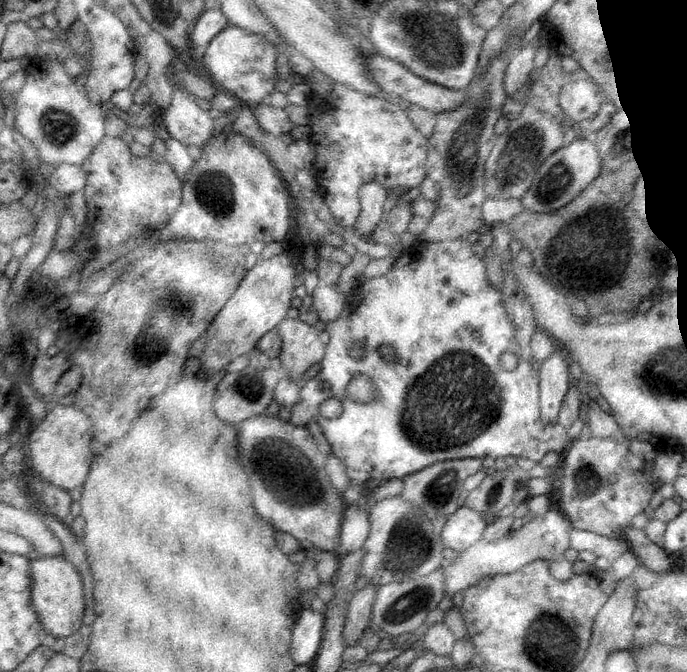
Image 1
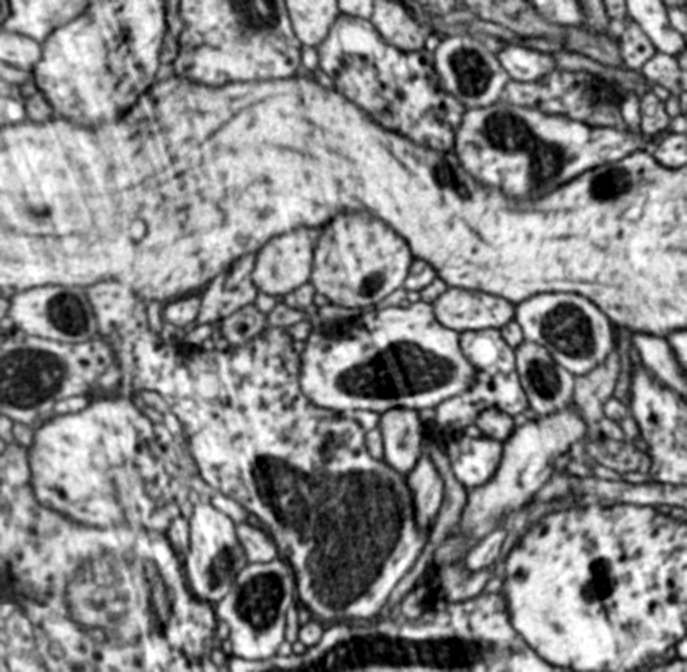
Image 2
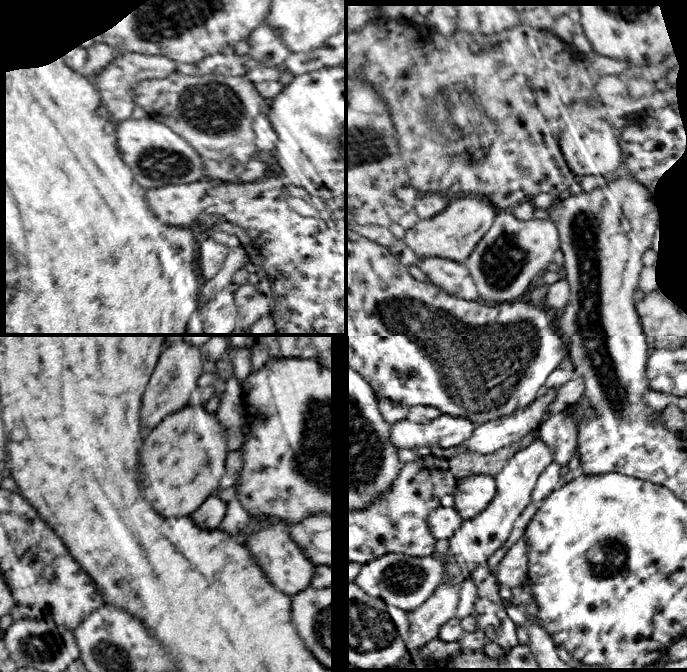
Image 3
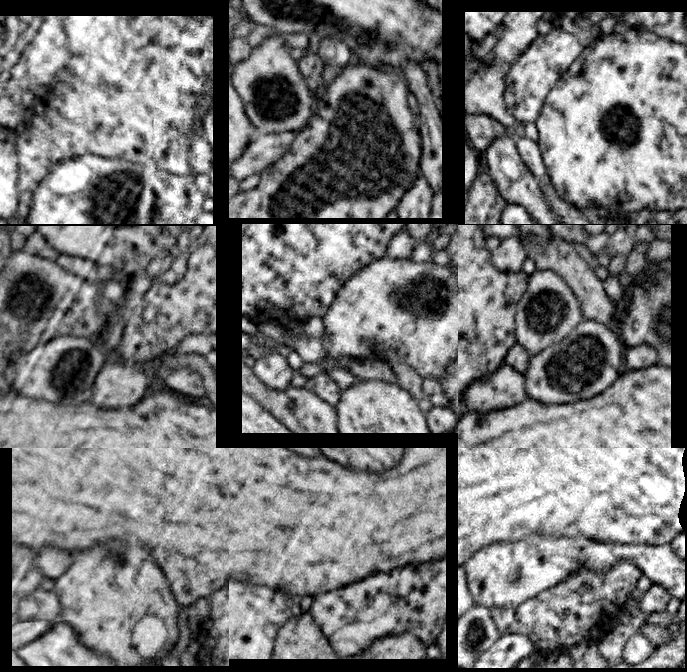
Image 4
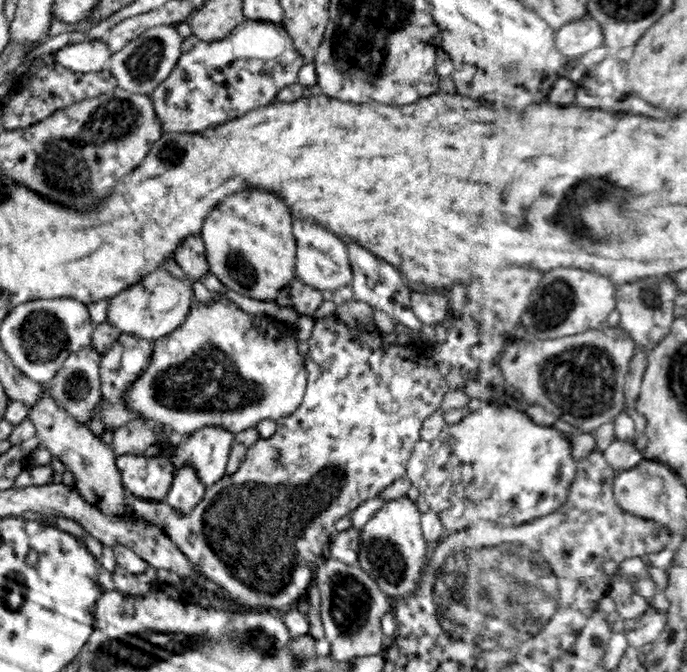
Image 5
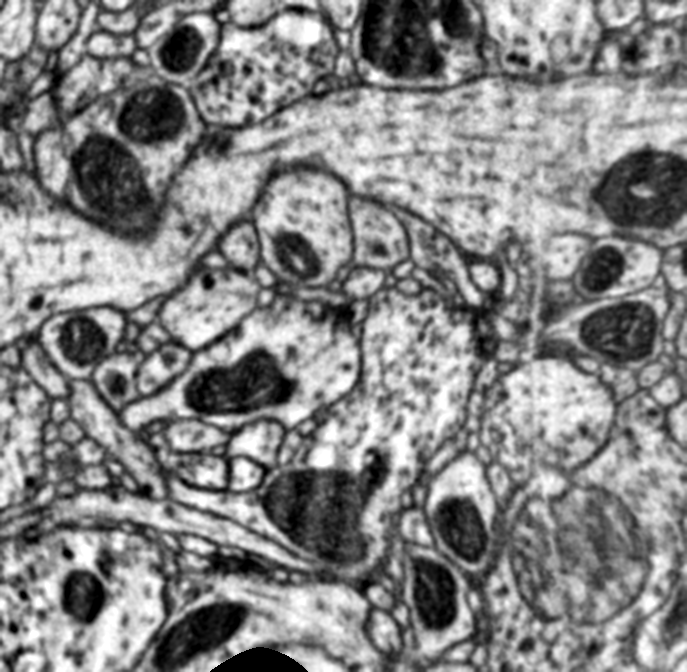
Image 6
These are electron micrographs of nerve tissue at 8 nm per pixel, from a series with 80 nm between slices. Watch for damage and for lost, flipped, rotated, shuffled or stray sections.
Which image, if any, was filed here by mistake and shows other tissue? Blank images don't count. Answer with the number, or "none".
1

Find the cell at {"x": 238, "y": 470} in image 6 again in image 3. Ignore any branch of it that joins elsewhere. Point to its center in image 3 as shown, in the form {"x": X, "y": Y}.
{"x": 493, "y": 436}

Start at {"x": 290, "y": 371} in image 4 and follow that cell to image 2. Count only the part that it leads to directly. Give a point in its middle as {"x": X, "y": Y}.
{"x": 233, "y": 288}

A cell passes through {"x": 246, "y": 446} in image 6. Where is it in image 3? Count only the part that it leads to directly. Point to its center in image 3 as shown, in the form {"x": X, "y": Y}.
{"x": 445, "y": 431}

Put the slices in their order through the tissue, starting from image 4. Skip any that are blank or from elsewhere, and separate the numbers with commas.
4, 3, 2, 5, 6

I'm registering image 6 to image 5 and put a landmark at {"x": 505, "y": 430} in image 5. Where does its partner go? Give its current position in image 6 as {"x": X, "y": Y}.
{"x": 553, "y": 378}

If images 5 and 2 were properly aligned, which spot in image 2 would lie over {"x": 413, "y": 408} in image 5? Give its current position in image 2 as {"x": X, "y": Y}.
{"x": 193, "y": 408}

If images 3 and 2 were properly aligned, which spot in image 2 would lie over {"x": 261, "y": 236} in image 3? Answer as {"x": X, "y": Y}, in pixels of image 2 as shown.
{"x": 178, "y": 360}

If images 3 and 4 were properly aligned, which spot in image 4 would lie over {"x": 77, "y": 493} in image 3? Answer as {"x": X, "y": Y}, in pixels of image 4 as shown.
{"x": 344, "y": 539}

